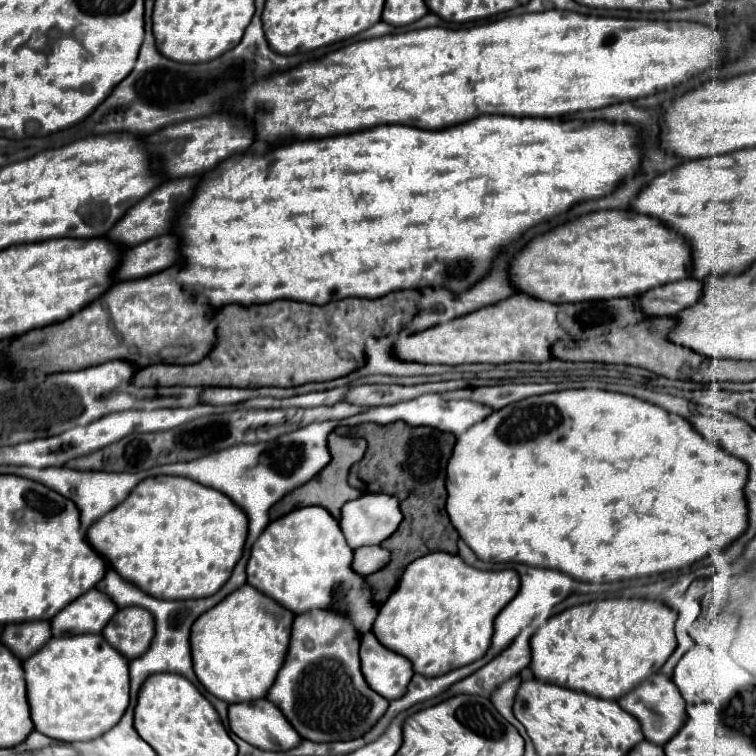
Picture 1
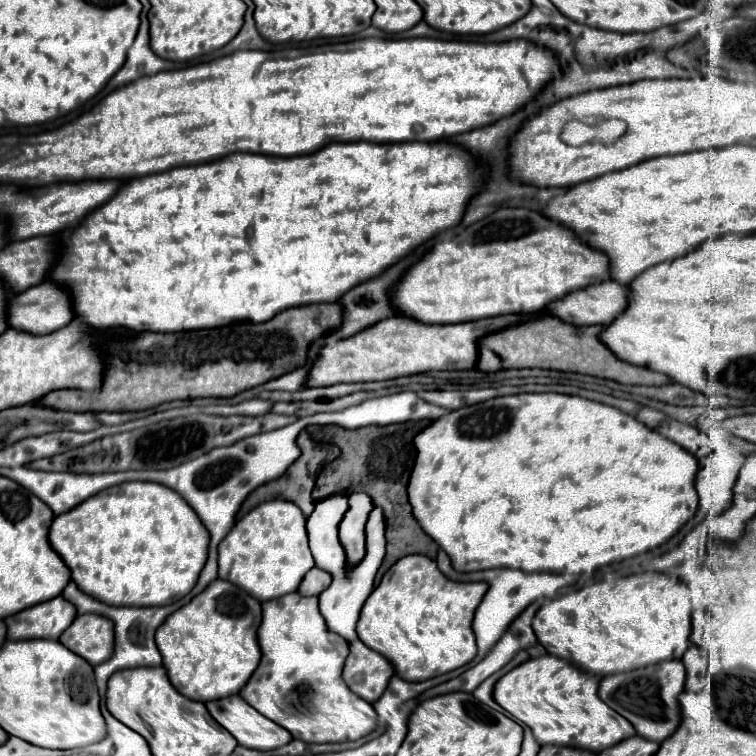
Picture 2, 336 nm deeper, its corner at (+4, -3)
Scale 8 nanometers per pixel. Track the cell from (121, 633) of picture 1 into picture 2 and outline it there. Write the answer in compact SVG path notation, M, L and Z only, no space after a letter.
M81 614L61 634L59 642L97 666L113 654L113 622L97 614Z

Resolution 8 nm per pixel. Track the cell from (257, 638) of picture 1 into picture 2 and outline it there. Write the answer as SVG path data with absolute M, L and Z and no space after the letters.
M215 580L187 606L173 612L155 634L157 648L169 668L171 684L187 698L209 702L239 694L261 660L257 628L261 624L261 602L245 590Z

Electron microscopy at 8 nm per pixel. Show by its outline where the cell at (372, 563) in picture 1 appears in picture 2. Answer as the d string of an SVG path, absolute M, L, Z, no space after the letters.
M311 568L299 586L299 594L301 596L319 596L319 592L329 586L329 580L331 580L331 576L325 570Z

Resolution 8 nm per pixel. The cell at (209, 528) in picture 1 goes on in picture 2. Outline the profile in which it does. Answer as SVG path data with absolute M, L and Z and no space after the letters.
M125 482L107 488L77 508L55 516L49 542L71 568L77 586L111 606L165 606L171 598L189 594L209 552L209 532L205 532L193 508L183 496L157 482Z

